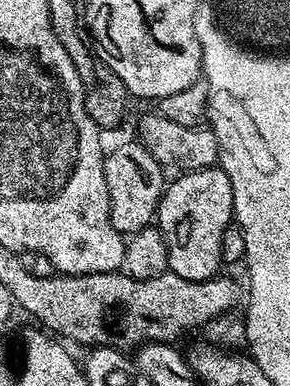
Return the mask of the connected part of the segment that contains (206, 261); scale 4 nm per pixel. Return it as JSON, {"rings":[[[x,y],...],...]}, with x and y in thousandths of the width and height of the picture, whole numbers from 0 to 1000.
{"rings":[[[755,427],[707,440],[655,440],[624,448],[576,474],[569,497],[552,510],[552,534],[538,541],[534,573],[545,591],[579,624],[579,697],[597,710],[631,710],[659,731],[703,731],[714,720],[741,720],[762,707],[766,692],[766,611],[779,591],[803,583],[807,497],[793,487],[793,456],[762,440]]]}

